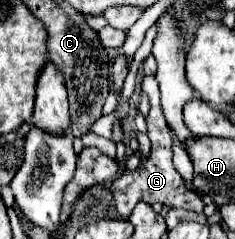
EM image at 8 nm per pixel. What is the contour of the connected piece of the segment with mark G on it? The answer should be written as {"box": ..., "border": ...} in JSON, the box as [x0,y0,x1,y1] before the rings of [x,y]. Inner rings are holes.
{"box":[110,76,204,218],"border":[[[146,76],[142,80],[142,90],[150,98],[150,112],[146,116],[146,124],[148,124],[148,132],[146,134],[148,134],[148,138],[152,142],[152,150],[150,150],[150,154],[148,154],[144,164],[140,164],[136,170],[124,170],[112,182],[110,190],[112,190],[114,202],[116,202],[116,210],[118,210],[118,214],[122,218],[128,218],[132,214],[134,206],[140,200],[144,200],[146,204],[160,202],[160,204],[170,206],[170,208],[184,208],[184,210],[192,210],[192,212],[202,212],[204,202],[192,190],[186,188],[182,176],[178,174],[178,170],[172,164],[172,134],[170,134],[170,128],[166,126],[162,110],[160,110],[160,92],[158,92],[156,78],[154,76]]]}

